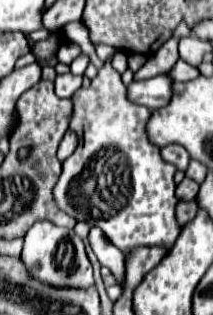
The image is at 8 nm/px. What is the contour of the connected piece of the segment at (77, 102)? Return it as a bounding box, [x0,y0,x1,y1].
[54,57,180,253]

